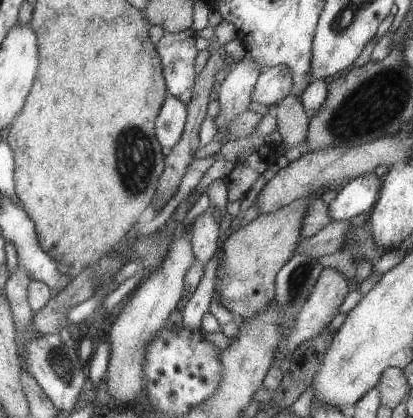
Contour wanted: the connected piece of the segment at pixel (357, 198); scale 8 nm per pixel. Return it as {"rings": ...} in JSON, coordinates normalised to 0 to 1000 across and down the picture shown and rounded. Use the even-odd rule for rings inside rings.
{"rings":[[[898,409],[831,440],[794,483],[799,526],[843,529],[862,512],[889,512],[913,478],[923,438]]]}

